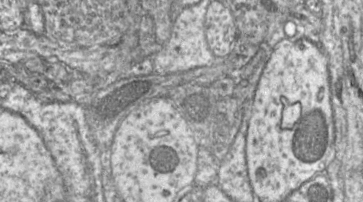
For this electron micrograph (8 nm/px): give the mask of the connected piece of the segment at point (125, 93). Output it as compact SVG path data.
M152 73L150 75L122 78L102 90L97 90L92 101L84 107L86 108L86 120L90 134L98 149L100 151L110 149L120 122L130 112L151 99L167 97L169 91L180 84L182 84L182 73Z

